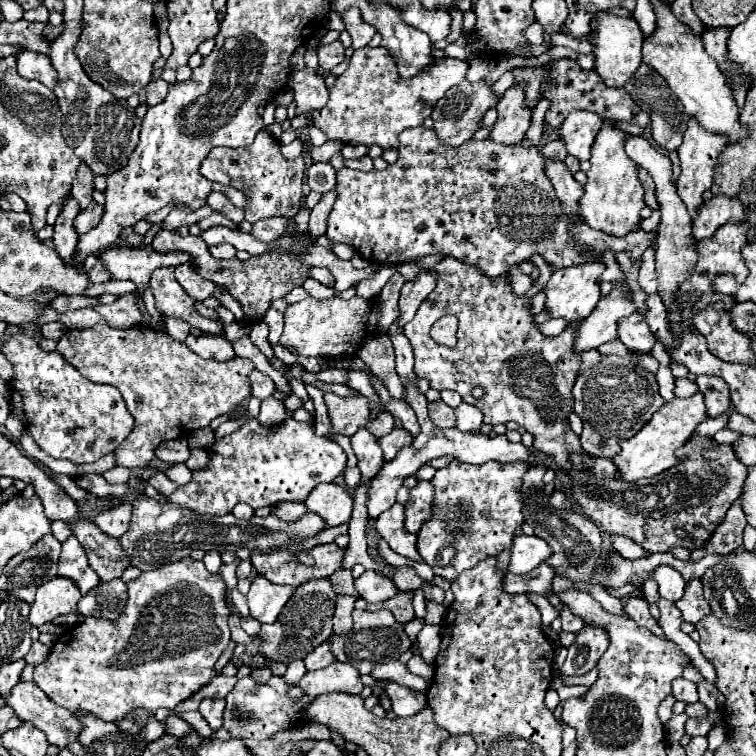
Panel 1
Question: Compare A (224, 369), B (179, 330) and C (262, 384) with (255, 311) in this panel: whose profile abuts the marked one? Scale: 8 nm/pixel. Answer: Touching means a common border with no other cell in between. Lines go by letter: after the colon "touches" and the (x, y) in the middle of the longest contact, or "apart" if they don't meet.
A: apart
B: apart
C: apart

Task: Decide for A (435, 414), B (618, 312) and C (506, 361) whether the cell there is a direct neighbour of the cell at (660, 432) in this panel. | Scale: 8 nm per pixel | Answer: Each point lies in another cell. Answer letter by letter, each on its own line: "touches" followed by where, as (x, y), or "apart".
A: apart
B: apart
C: touches (617, 468)

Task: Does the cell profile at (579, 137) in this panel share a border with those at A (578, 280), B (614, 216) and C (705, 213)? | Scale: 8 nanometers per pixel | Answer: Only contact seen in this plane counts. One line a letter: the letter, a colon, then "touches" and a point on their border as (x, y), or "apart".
A: apart
B: touches (595, 139)
C: apart

